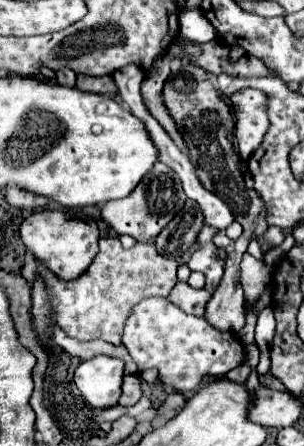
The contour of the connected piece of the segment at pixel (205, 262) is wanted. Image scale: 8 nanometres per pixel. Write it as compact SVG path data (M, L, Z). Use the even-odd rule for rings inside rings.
M202 227L200 235L198 235L198 241L202 243L202 247L190 257L190 263L188 267L192 271L202 271L206 275L206 289L208 291L214 291L218 281L222 279L222 269L224 269L224 261L218 259L214 255L216 247L212 243L212 237L216 235L218 231L214 231L214 227Z

